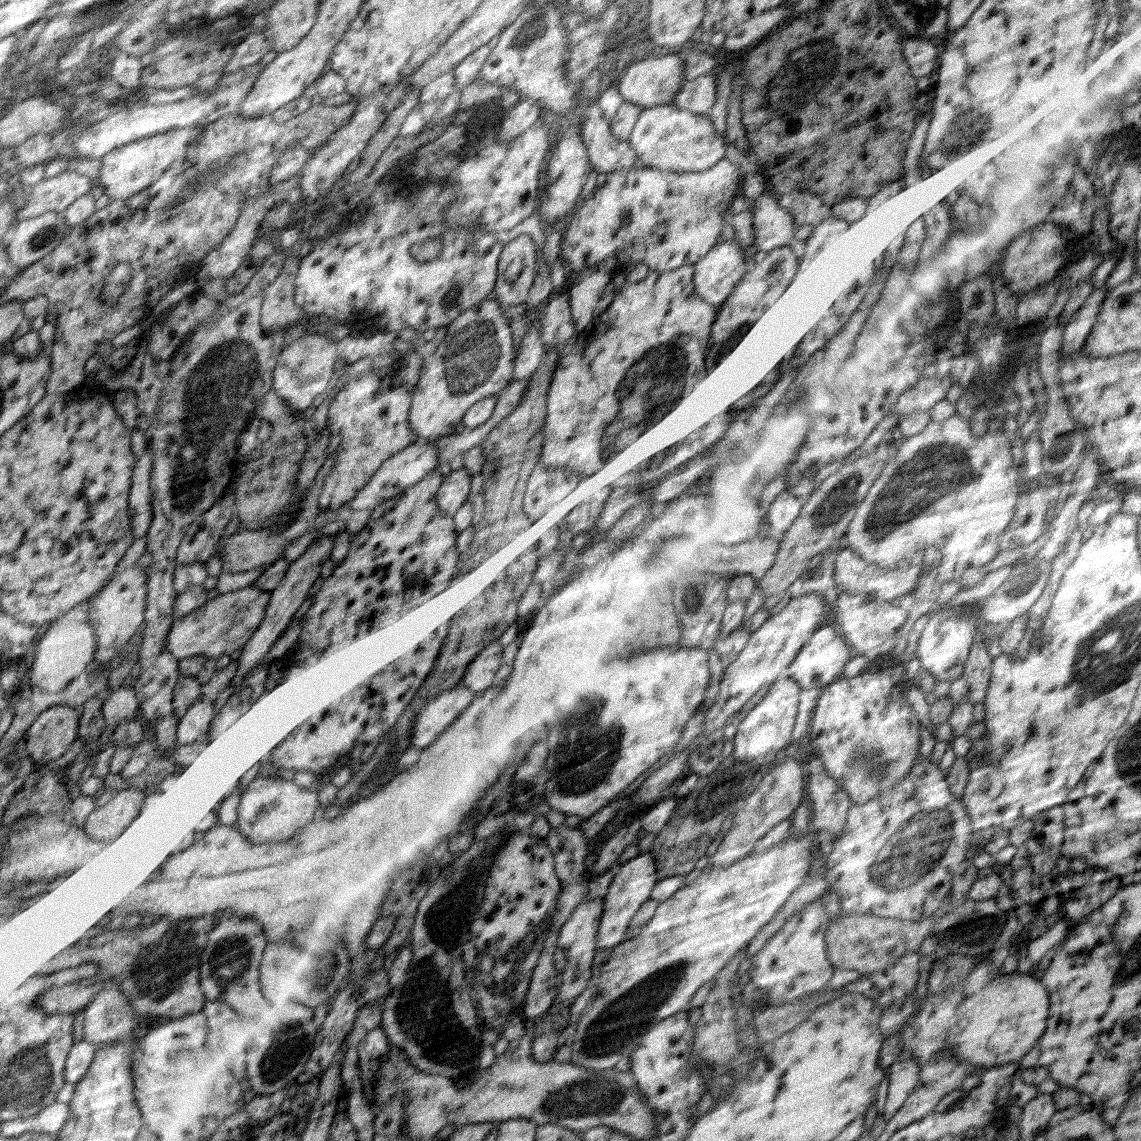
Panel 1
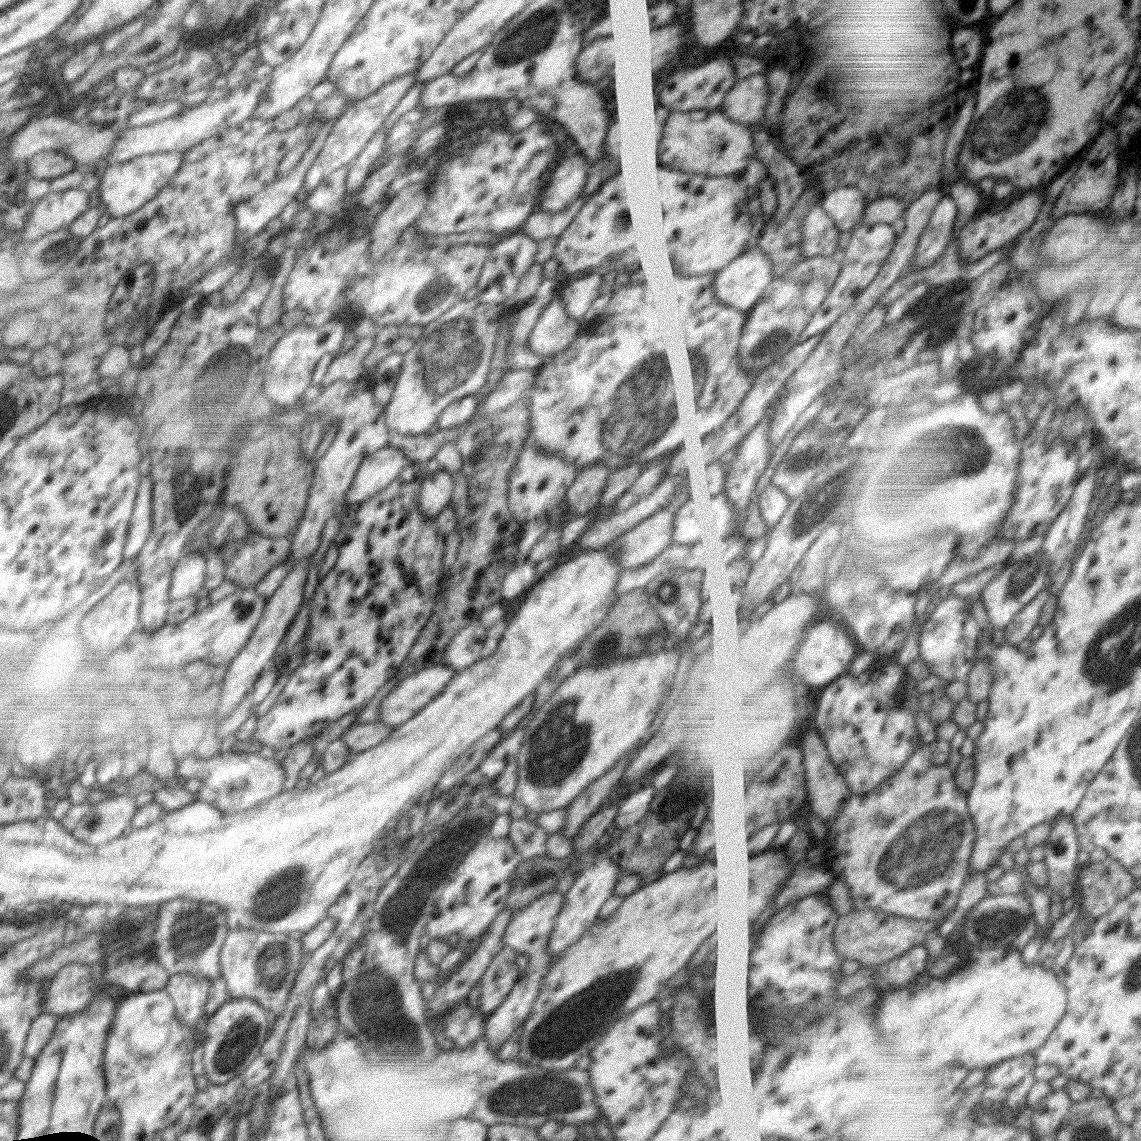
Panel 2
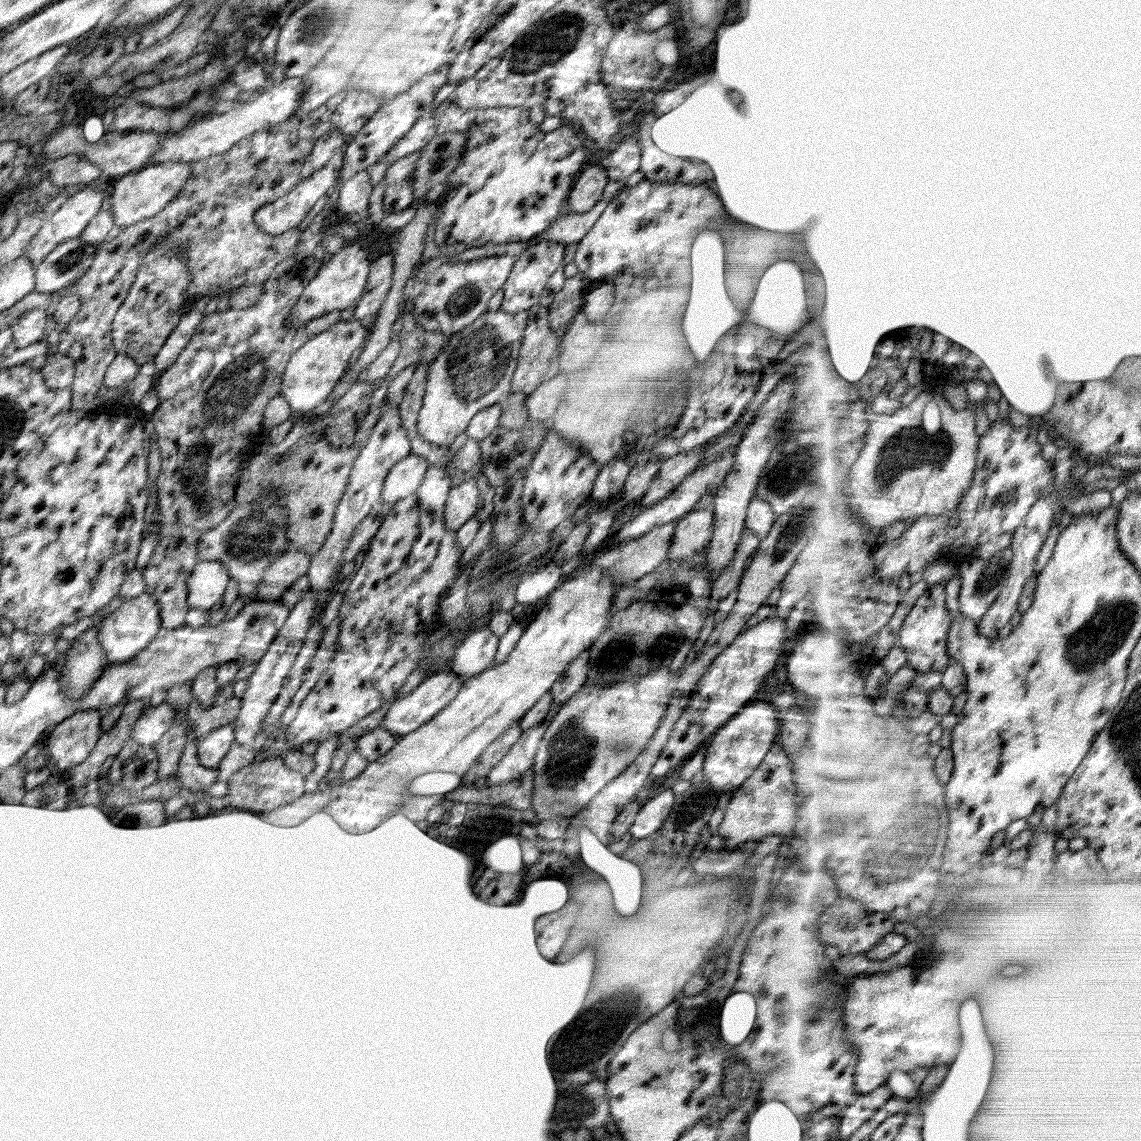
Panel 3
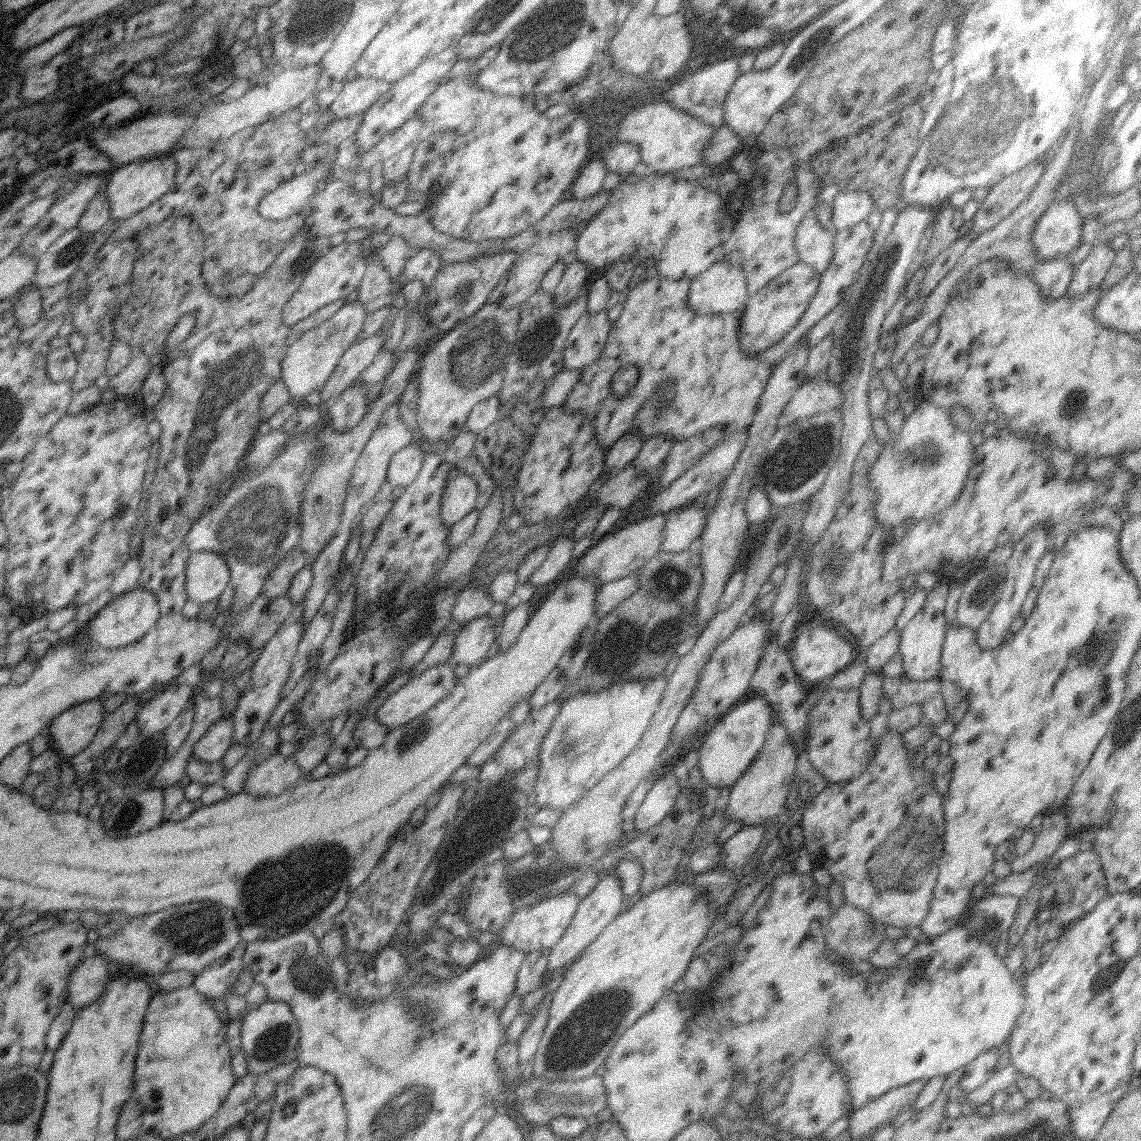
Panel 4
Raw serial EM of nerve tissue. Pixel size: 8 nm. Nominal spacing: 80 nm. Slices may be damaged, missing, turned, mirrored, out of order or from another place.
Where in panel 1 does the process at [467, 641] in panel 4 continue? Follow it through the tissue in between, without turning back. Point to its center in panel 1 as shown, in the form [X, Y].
[483, 672]

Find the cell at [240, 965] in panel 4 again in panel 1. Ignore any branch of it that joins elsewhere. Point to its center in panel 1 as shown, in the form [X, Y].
[227, 1028]

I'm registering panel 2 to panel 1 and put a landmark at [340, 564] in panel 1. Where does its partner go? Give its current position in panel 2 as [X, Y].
[330, 565]

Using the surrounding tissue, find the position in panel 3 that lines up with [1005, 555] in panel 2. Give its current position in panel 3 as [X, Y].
[976, 548]

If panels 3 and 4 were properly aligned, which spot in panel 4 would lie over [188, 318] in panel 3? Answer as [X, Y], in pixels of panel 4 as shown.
[188, 308]

